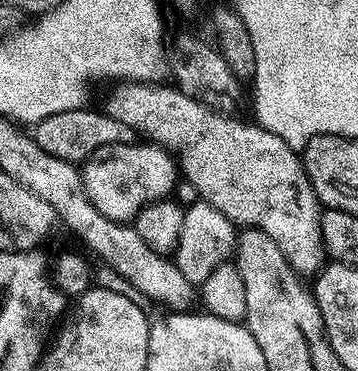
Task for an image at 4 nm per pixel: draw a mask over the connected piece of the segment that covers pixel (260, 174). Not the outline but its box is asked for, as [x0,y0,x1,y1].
[104,80,324,274]

